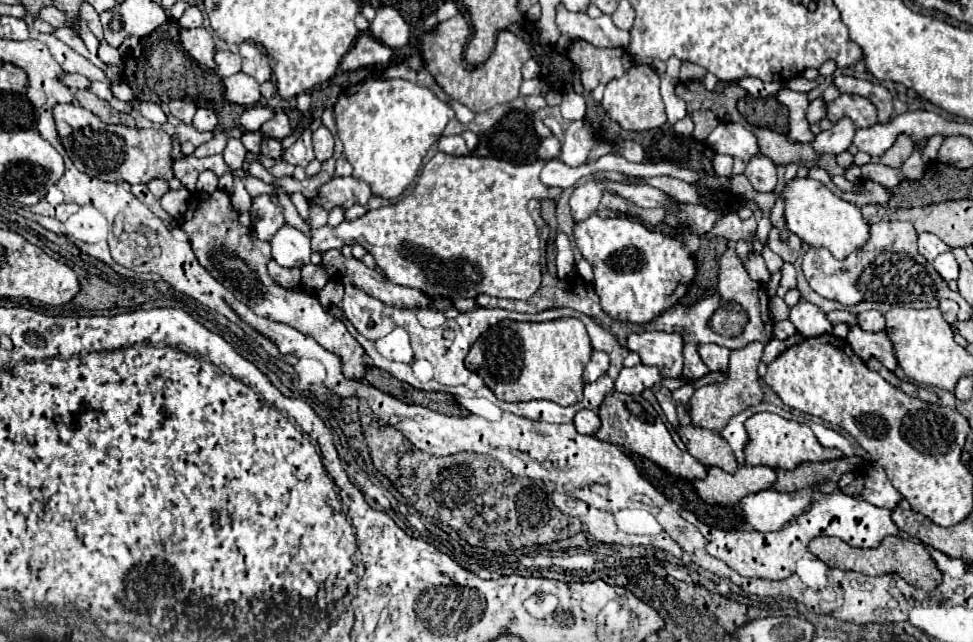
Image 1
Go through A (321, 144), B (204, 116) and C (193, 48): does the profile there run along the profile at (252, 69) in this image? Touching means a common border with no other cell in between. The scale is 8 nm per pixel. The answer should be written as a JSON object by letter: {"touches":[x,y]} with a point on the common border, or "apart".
{"A":"apart","B":"apart","C":"apart"}

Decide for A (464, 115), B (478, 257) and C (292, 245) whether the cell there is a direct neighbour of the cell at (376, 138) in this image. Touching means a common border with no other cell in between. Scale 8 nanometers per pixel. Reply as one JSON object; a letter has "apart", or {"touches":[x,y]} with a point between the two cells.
{"A":{"touches":[452,109]},"B":{"touches":[419,171]},"C":"apart"}

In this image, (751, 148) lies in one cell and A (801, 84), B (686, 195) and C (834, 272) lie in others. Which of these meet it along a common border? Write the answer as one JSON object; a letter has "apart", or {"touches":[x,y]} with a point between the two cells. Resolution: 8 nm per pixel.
{"A":"apart","B":"apart","C":"apart"}

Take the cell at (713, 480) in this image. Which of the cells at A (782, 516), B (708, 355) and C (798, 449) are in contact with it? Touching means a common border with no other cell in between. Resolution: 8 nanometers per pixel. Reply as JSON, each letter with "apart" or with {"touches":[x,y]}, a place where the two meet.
{"A":{"touches":[751,493]},"B":"apart","C":{"touches":[761,464]}}

